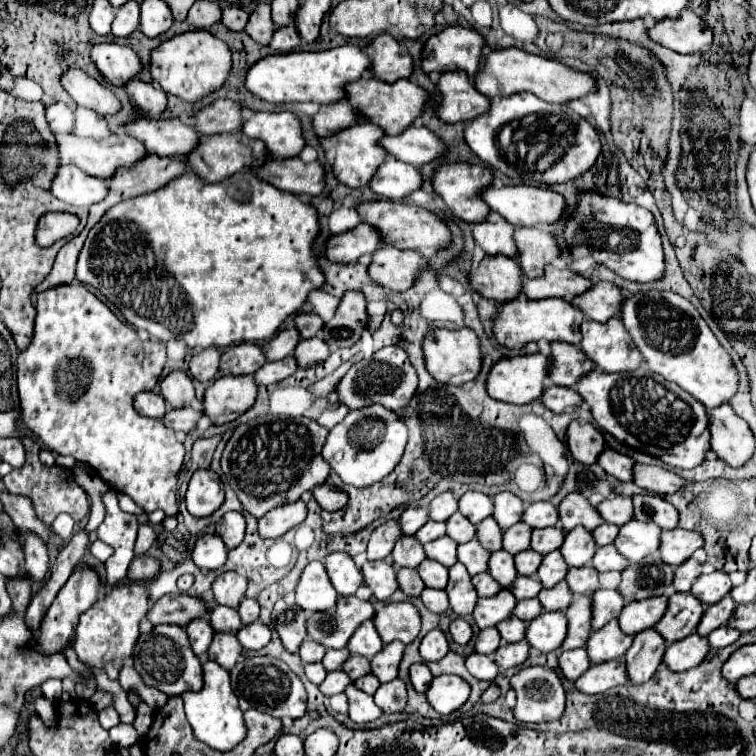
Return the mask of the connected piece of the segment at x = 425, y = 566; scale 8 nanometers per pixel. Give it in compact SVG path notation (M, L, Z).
M425 559L419 567L417 567L417 573L421 575L423 583L431 589L445 589L447 585L447 567L443 567L441 563L437 561L431 561L431 559Z

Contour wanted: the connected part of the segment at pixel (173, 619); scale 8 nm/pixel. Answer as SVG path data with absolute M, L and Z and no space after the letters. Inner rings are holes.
M185 593L177 595L163 595L147 613L147 619L153 625L173 623L173 625L187 625L195 617L203 617L207 613L203 601L199 597L189 597Z

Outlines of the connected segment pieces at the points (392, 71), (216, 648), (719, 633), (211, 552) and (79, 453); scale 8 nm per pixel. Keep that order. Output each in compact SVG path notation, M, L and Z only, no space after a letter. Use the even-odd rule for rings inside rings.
M383 33L371 41L371 67L369 71L387 83L407 79L413 69L413 59L405 47L401 47L391 35Z
M215 633L213 641L209 645L209 659L219 663L225 669L231 669L239 655L241 655L241 645L237 641L235 635L227 635L227 633Z
M721 627L721 629L715 629L713 633L709 633L709 645L711 645L711 649L721 649L721 647L725 647L725 645L729 645L729 643L733 643L733 641L737 641L737 637L739 637L741 633L737 631L737 629L731 629L731 627Z
M201 535L191 551L193 563L201 569L219 569L227 561L227 547L219 535Z
M69 283L69 285L59 285L59 287L53 287L53 289L47 289L47 291L37 295L35 333L33 333L33 339L31 339L29 347L25 351L21 351L19 359L17 359L17 387L19 387L19 401L21 401L21 421L25 423L27 429L31 429L39 437L39 441L45 447L49 447L49 451L53 451L57 455L71 455L77 461L87 463L111 487L115 487L117 491L129 495L145 513L151 513L155 509L163 509L165 515L173 517L173 515L177 515L177 473L179 473L179 469L183 465L183 457L185 457L183 443L179 443L175 433L171 429L167 429L159 419L141 417L133 409L133 403L131 403L133 397L139 391L151 391L155 387L155 383L159 381L163 365L165 365L165 345L155 343L155 341L141 341L137 337L137 333L125 321L115 317L113 311L107 305L103 305L93 293L89 293L81 283Z

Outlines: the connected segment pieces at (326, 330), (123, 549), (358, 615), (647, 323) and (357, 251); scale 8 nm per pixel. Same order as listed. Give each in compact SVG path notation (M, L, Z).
M345 291L335 317L323 327L323 341L331 351L339 347L353 347L367 323L365 297L357 291Z
M115 491L103 493L101 499L105 505L105 519L97 527L97 537L113 547L113 555L105 561L105 571L107 571L105 591L109 593L119 583L123 583L129 563L135 557L134 546L139 521L135 515L121 511Z
M339 595L335 609L311 613L307 619L307 635L319 645L325 645L325 649L343 649L355 629L365 619L371 619L373 613L375 609L369 601Z
M647 291L629 295L621 303L621 321L631 333L649 371L663 375L691 393L705 407L713 409L727 403L737 391L737 369L729 353L721 347L705 319L691 301L673 291Z
M361 223L345 233L331 235L323 245L323 255L333 263L353 263L361 255L373 253L379 247L379 233L375 227Z

